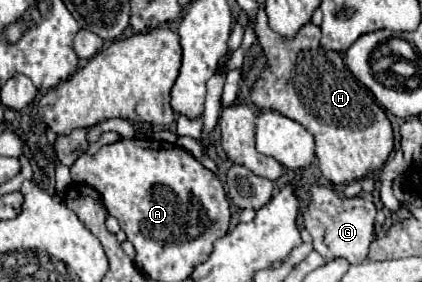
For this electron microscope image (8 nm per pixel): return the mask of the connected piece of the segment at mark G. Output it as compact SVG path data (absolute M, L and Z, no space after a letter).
M311 185L309 195L311 195L309 205L301 215L301 225L311 233L313 249L325 261L333 261L337 257L343 257L349 263L365 261L369 243L373 239L373 223L375 223L375 211L377 211L373 201L361 195L341 197L333 189L323 185Z

